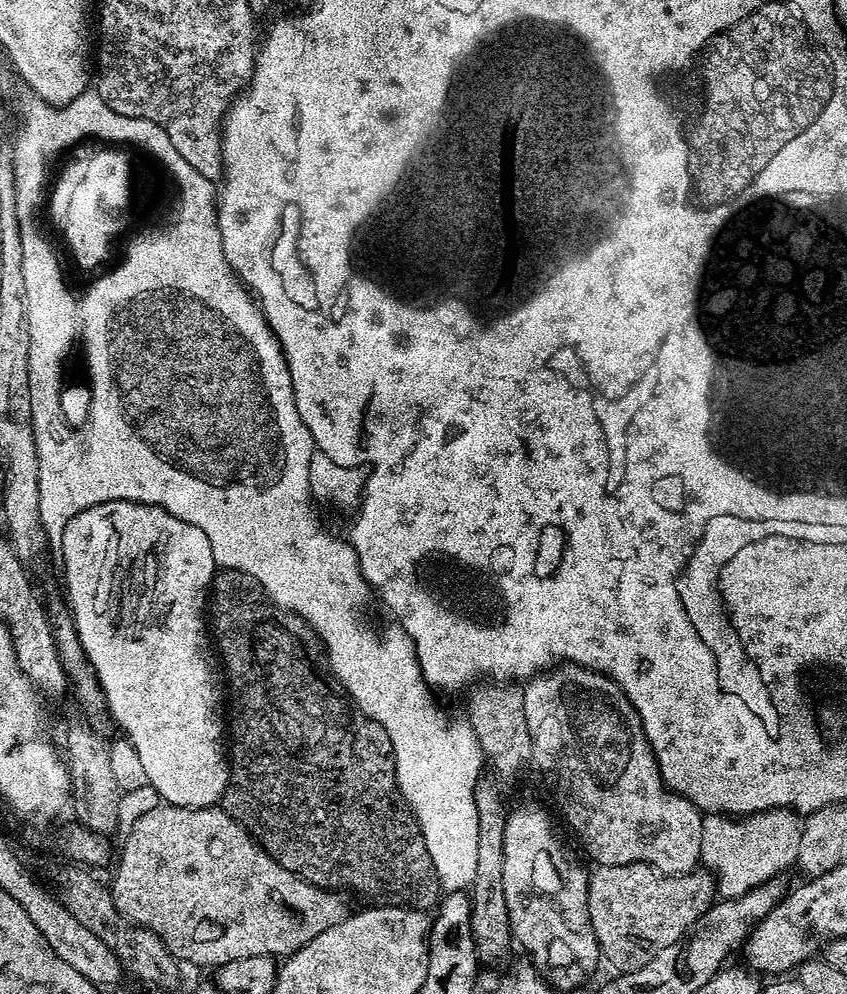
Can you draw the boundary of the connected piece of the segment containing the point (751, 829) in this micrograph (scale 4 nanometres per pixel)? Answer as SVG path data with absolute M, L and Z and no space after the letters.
M768 808L739 818L708 814L702 822L700 864L712 873L721 897L744 895L797 863L802 834L801 817L791 808Z

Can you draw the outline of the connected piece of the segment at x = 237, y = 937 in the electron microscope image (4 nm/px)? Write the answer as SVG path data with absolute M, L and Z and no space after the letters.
M163 802L157 803L157 808L148 808L132 824L124 845L120 848L120 861L116 864L116 873L110 879L114 906L135 924L140 924L146 930L158 934L162 942L175 956L177 961L188 964L201 964L209 970L215 969L226 962L234 962L238 958L254 958L255 956L271 956L273 958L287 958L298 949L306 946L311 939L317 938L324 930L338 925L350 915L348 908L349 899L339 896L328 895L324 892L315 892L307 884L300 884L299 880L293 879L284 869L277 868L277 863L270 854L255 838L243 828L230 814L224 812L223 807L213 806L210 808L187 808L186 806L174 806Z

